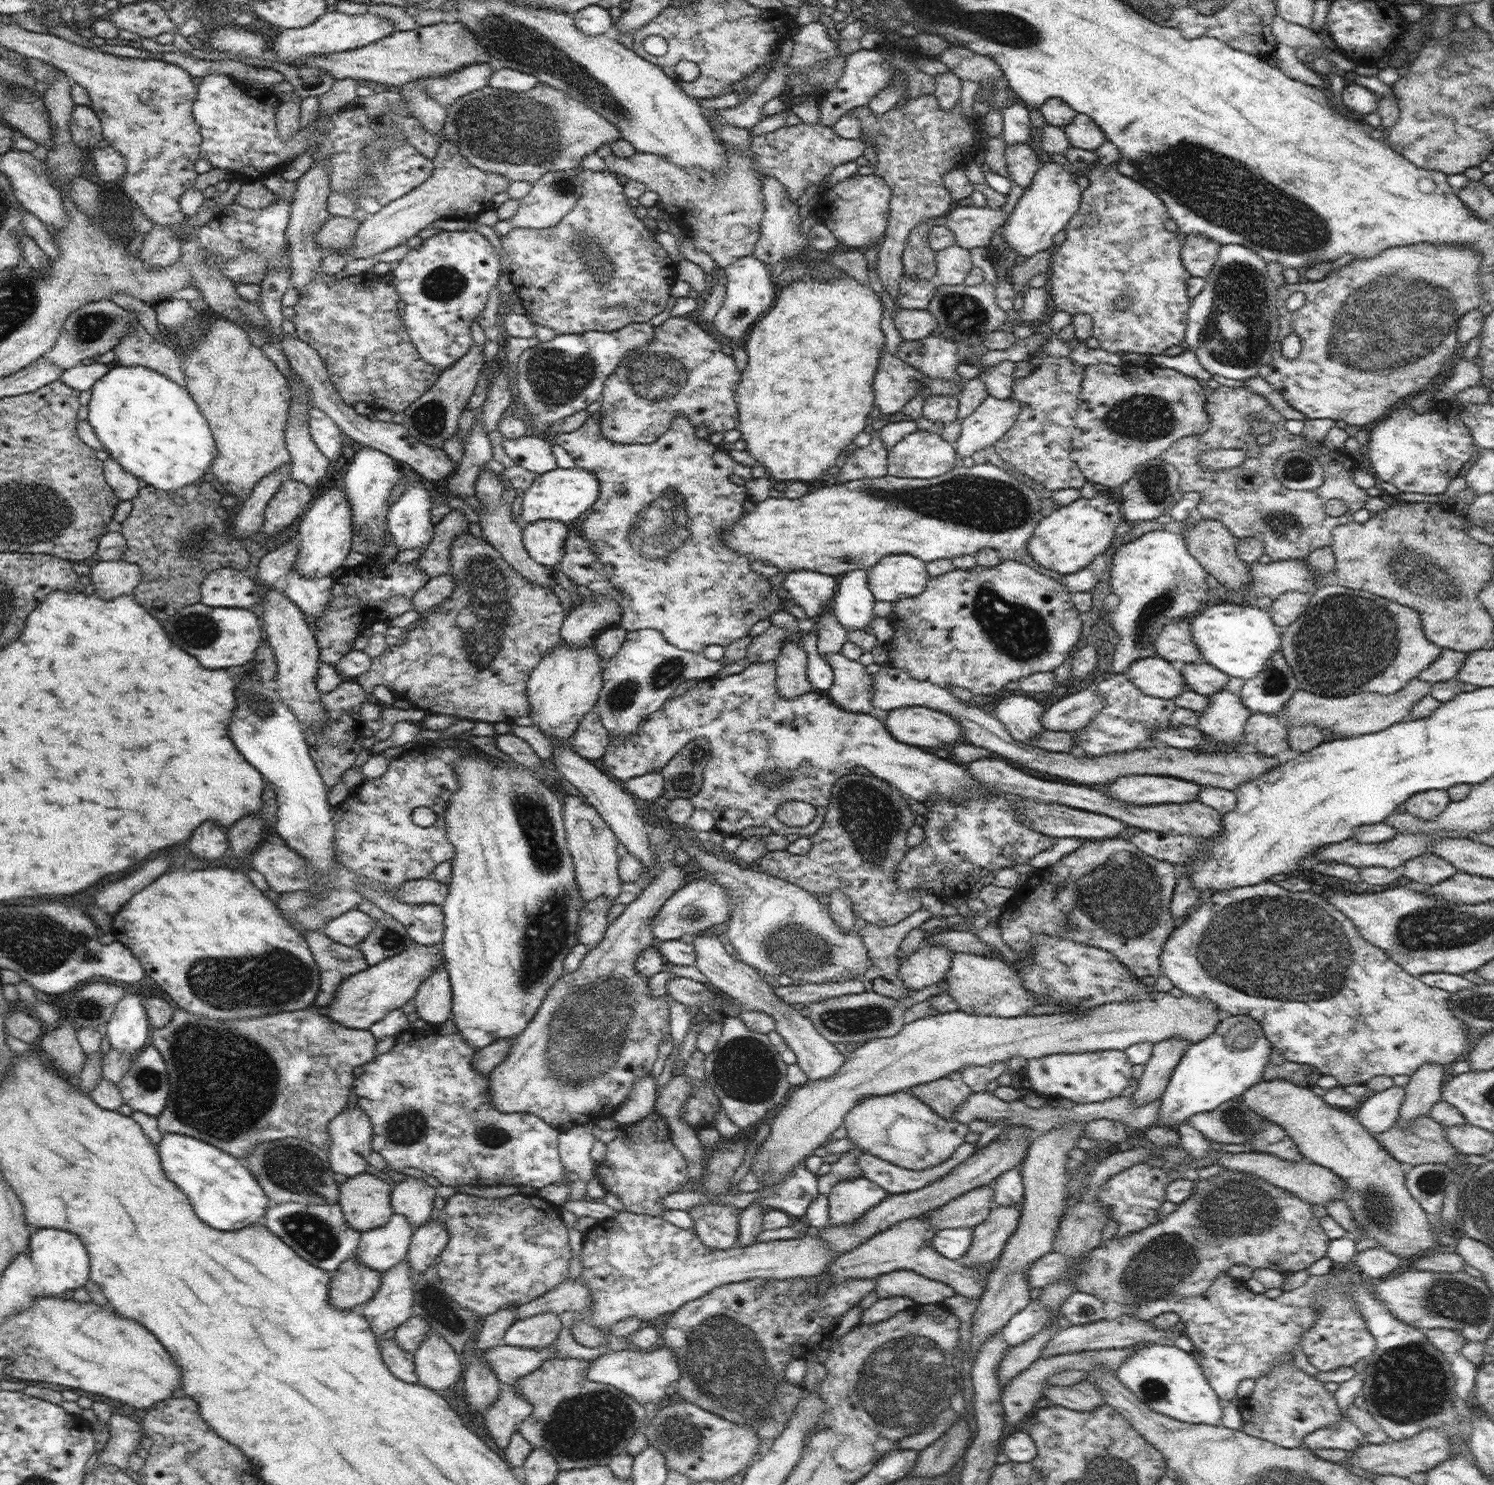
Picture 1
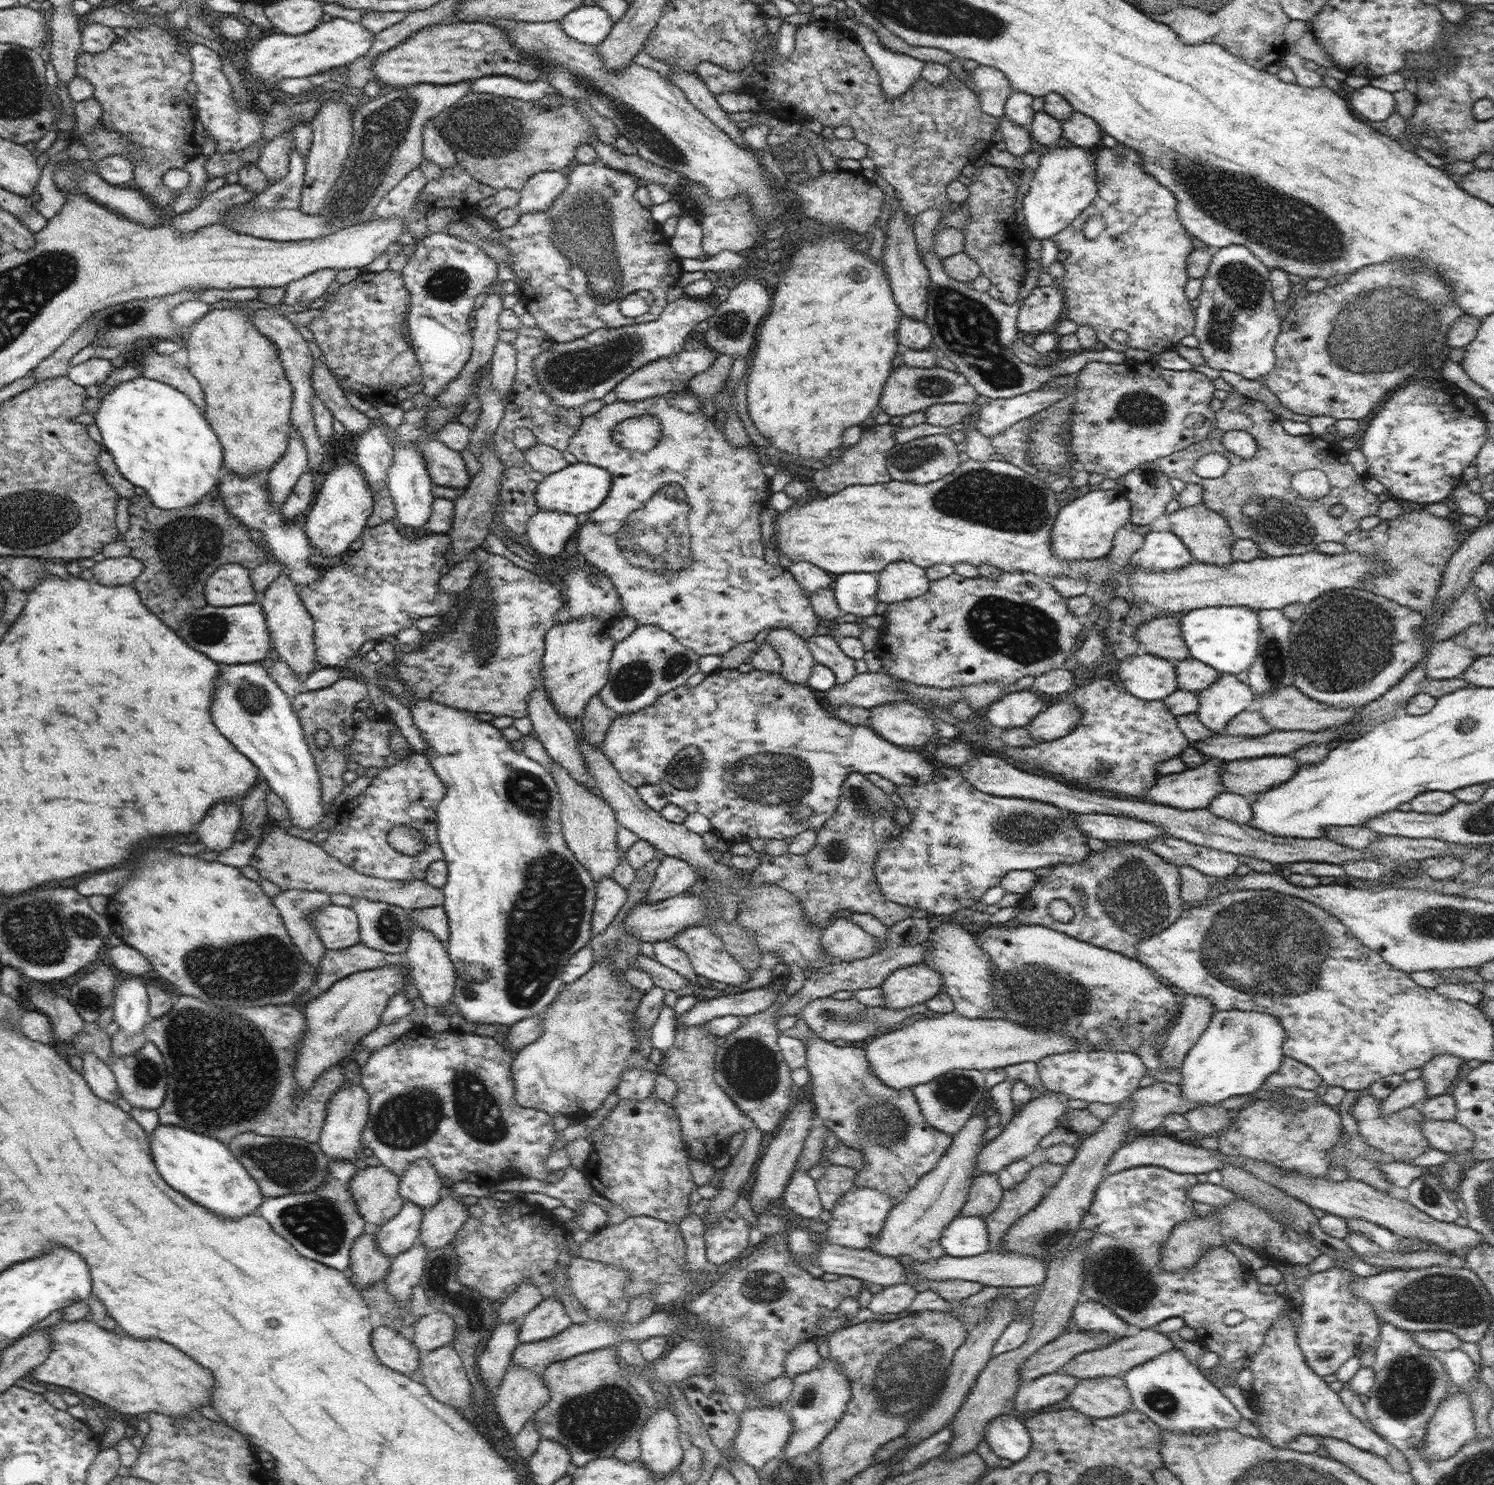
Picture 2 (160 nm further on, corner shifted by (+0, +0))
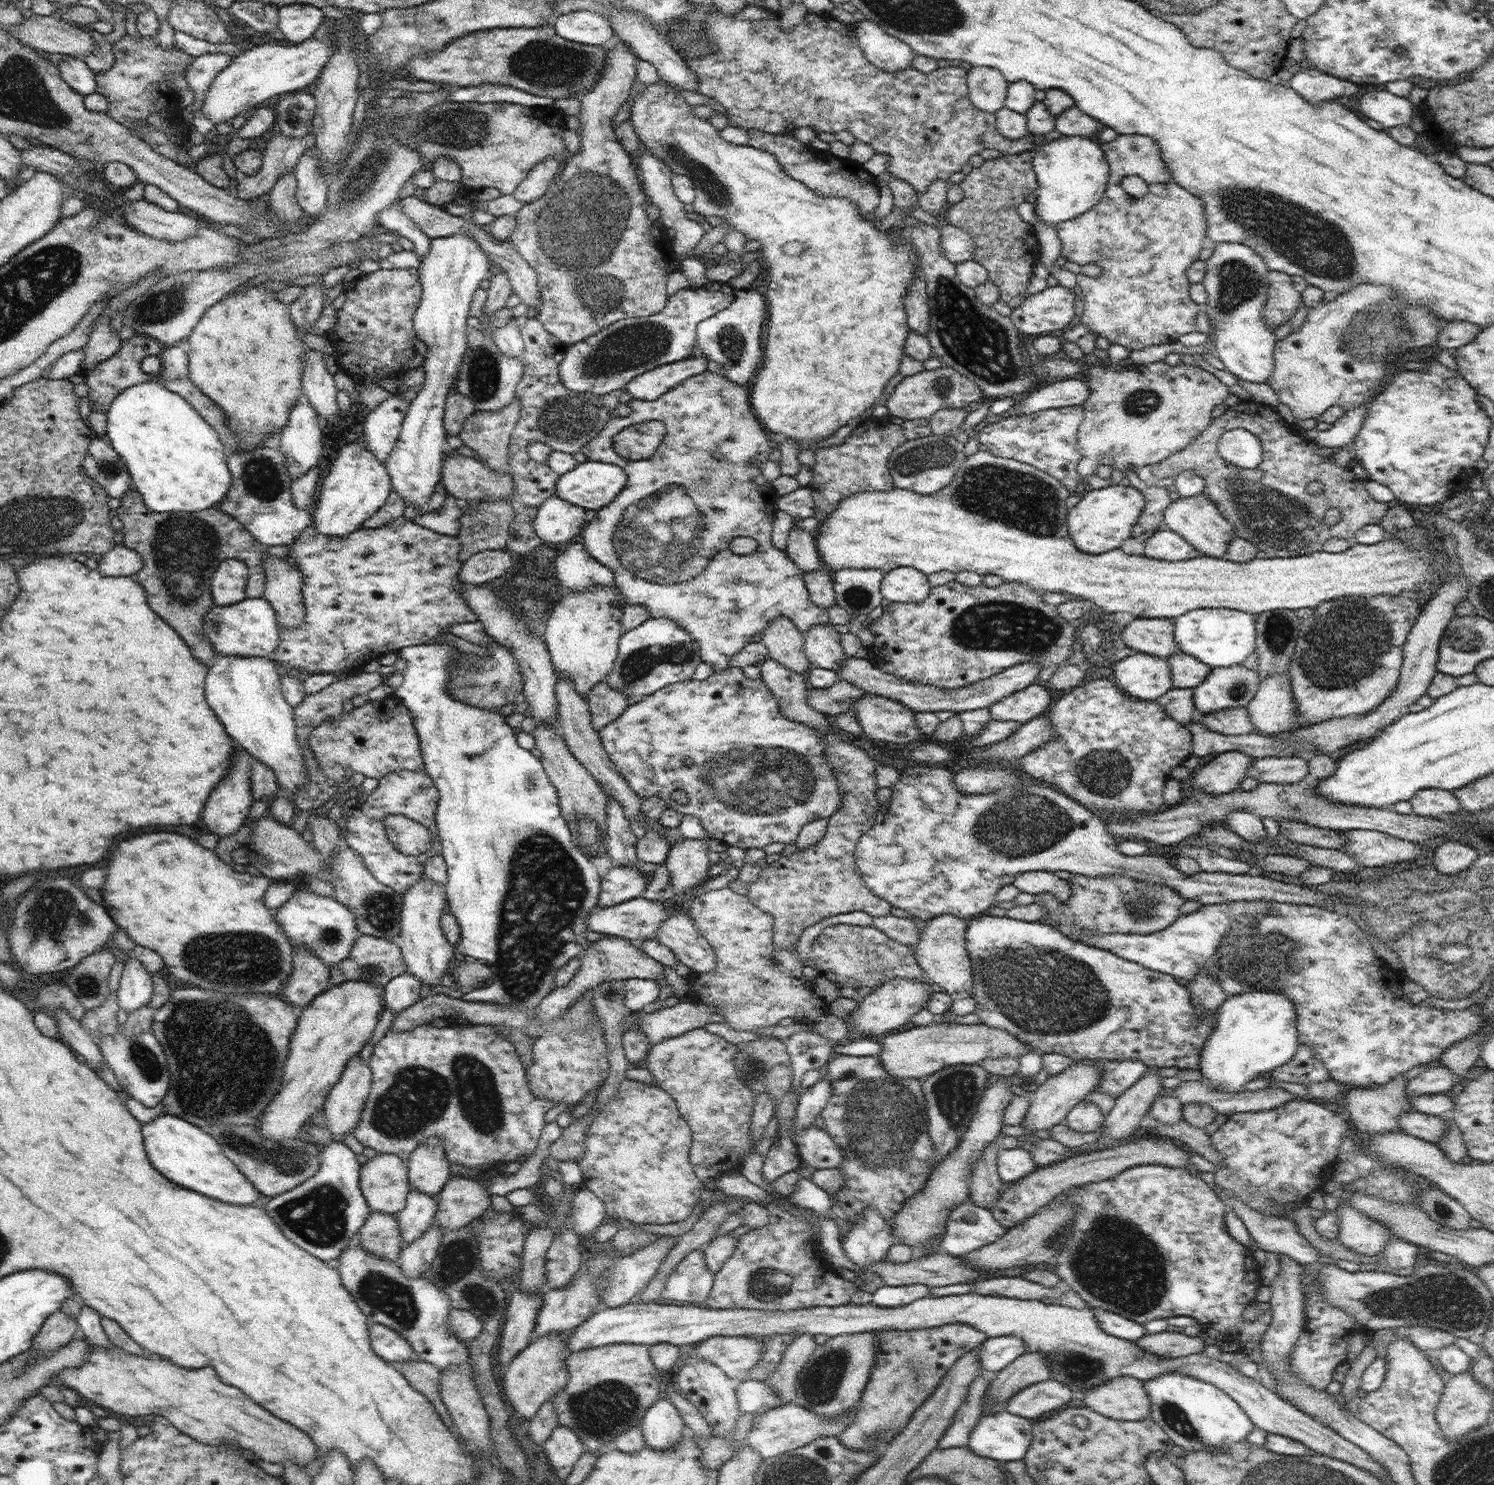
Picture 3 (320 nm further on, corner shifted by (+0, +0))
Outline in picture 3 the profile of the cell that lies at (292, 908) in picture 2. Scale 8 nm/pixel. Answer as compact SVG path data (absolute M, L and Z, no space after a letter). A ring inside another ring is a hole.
M294 946L292 950L294 972L289 976L287 983L281 991L281 996L290 1004L294 1004L297 1011L304 1010L315 996L322 994L327 989L329 983L330 972L329 968L320 961L320 958L312 955L305 946Z

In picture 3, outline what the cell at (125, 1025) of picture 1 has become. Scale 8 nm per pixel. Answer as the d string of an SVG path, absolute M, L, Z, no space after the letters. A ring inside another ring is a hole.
M129 958L126 962L116 993L119 1007L128 1014L149 1004L153 993L153 978L140 960Z

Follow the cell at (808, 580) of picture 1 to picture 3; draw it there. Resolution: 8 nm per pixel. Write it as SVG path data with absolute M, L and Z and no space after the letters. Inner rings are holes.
M797 525L790 529L785 552L804 573L822 566L820 554L816 550L814 533L807 532Z

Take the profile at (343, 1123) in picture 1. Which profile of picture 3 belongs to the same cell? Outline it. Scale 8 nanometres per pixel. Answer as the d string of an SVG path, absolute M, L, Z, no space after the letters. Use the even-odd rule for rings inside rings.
M359 1054L354 1055L345 1066L340 1081L338 1081L326 1097L322 1112L326 1115L326 1128L332 1132L333 1141L342 1141L346 1133L352 1133L359 1122L367 1096L371 1091L373 1072L366 1061L360 1059Z

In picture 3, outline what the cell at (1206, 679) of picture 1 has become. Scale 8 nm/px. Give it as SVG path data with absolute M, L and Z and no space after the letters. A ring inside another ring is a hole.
M1179 651L1167 659L1171 683L1176 688L1195 689L1210 674L1211 666L1200 662L1196 657Z

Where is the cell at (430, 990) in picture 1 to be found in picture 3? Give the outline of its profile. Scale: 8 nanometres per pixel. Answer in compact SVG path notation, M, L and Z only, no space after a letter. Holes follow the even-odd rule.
M422 876L418 882L405 890L403 902L398 945L401 948L407 973L416 976L422 983L432 988L441 983L441 978L447 974L455 954L455 947L446 940L440 928L440 919L447 912L445 888L440 883Z

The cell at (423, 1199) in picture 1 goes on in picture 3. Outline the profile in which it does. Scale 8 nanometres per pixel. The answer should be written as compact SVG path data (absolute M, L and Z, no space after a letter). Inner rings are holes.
M436 1135L421 1142L407 1162L411 1190L418 1189L424 1194L435 1196L452 1178L444 1145Z

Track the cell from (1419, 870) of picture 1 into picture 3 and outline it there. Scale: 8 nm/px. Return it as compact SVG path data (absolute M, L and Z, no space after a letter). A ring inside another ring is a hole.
M1446 841L1436 849L1433 872L1449 874L1453 878L1454 875L1466 870L1476 860L1476 856L1478 852L1474 848L1459 841Z

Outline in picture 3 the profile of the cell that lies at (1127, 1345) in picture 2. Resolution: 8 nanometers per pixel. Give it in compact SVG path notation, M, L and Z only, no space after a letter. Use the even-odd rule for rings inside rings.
M1163 1331L1140 1337L1136 1344L1160 1358L1172 1358L1201 1353L1210 1341L1204 1336L1190 1337L1180 1332Z

